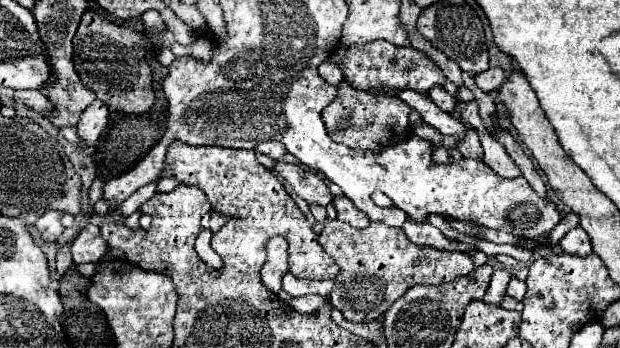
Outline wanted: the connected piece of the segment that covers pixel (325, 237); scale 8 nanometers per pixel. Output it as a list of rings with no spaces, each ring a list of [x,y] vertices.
[[[334,219],[334,221],[326,223],[318,241],[320,241],[322,249],[328,255],[332,255],[332,259],[340,267],[336,285],[334,285],[332,293],[328,295],[328,299],[332,303],[332,307],[336,307],[344,315],[344,319],[348,319],[350,323],[368,323],[370,319],[380,319],[386,313],[386,309],[390,309],[390,305],[414,285],[450,283],[458,277],[472,273],[476,267],[468,253],[448,253],[448,251],[438,251],[432,247],[418,247],[408,241],[408,237],[404,235],[402,229],[388,227],[384,223],[370,223],[366,229],[356,229],[356,227],[350,227],[346,223]]]

